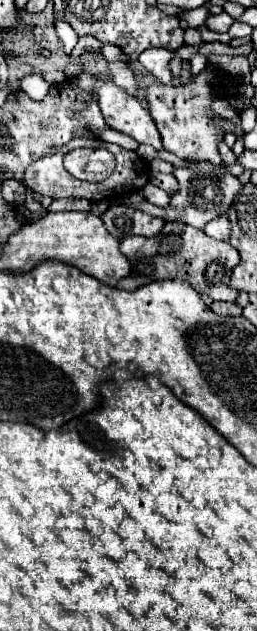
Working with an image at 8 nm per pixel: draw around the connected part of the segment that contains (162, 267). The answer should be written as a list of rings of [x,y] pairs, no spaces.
[[[166,223],[164,229],[154,237],[130,235],[120,243],[120,251],[134,261],[134,271],[118,283],[118,287],[126,291],[134,291],[142,285],[160,279],[182,279],[188,281],[198,293],[210,295],[214,301],[234,303],[240,291],[228,285],[232,269],[238,265],[240,255],[228,241],[218,241],[206,237],[202,229],[194,229],[186,223]]]

